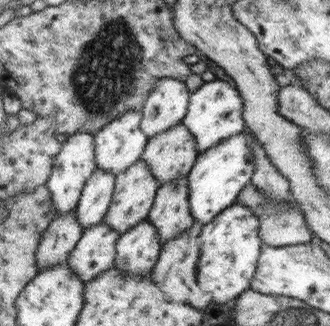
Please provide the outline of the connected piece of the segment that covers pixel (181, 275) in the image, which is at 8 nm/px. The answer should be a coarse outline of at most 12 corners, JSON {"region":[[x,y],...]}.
{"region":[[196,219],[184,234],[162,244],[152,272],[159,287],[181,303],[205,309],[197,285]]}

